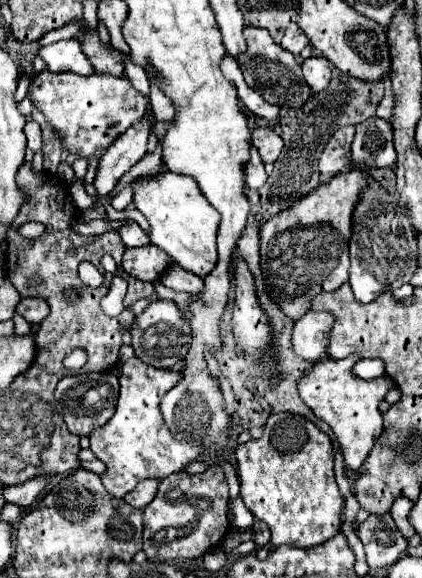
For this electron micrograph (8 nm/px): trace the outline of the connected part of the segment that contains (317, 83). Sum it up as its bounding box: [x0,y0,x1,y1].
[302,56,331,92]

